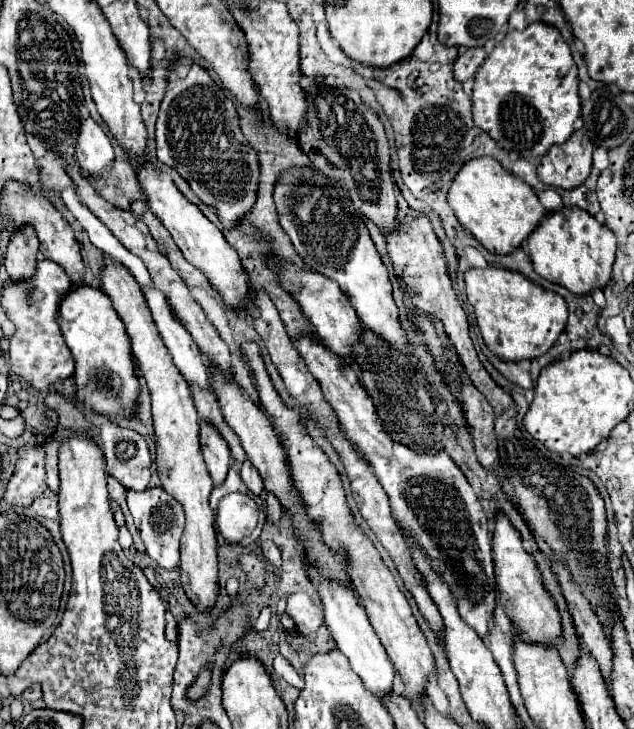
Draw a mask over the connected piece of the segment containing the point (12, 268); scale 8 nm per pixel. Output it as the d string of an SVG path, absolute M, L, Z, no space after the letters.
M22 228L18 234L12 236L4 266L12 282L30 280L36 274L36 254L38 254L38 236L32 228Z

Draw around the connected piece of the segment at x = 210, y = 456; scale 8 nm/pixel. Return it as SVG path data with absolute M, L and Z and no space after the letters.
M200 420L200 450L214 484L222 484L230 468L230 448L224 436L208 422Z

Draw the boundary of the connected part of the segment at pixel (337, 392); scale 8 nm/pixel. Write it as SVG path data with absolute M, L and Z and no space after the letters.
M300 336L294 340L298 354L304 358L312 376L320 382L322 392L330 406L334 408L340 426L344 428L348 440L366 456L368 464L374 468L378 482L390 498L392 514L410 536L420 540L424 552L428 552L432 566L458 600L460 616L466 624L472 624L480 636L486 636L494 614L494 562L490 546L488 520L480 498L466 480L464 472L454 464L446 452L436 456L416 454L414 450L394 442L380 428L376 420L376 410L368 394L358 384L356 372L338 354L328 350L320 340L310 336Z

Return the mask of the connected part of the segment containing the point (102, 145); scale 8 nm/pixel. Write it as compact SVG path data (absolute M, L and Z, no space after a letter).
M84 114L78 118L78 138L76 138L76 158L88 174L106 172L114 162L114 152L110 140L102 126L90 116Z

